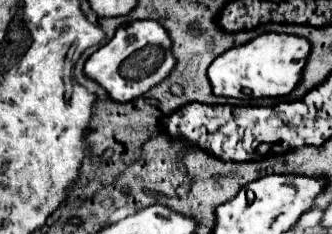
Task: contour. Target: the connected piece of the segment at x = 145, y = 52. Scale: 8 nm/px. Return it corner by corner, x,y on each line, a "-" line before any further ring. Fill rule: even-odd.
132,21
128,25
122,25
106,45
102,45
96,53
88,57
84,65
84,75
102,85
112,101
124,103
144,95
148,89
158,85
164,77
168,77
174,63
176,59
170,51
170,37
164,27
160,27
156,21
-
132,33
136,35
136,43
128,45
126,37

